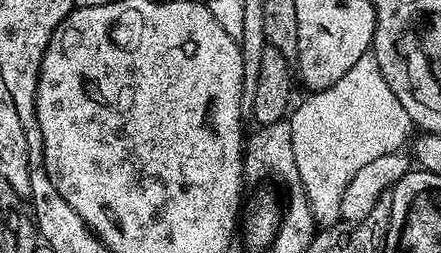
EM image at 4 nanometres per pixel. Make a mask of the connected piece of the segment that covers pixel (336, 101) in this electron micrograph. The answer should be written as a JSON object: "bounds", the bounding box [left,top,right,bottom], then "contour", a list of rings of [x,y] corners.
{"bounds":[290,53,414,229],"contour":[[[371,53],[358,57],[356,64],[346,69],[342,81],[334,81],[324,91],[313,91],[307,97],[295,104],[290,115],[292,162],[313,218],[327,229],[341,222],[342,193],[354,173],[386,153],[401,150],[403,143],[409,142],[414,124],[402,109],[402,101],[386,85],[376,56]]]}

